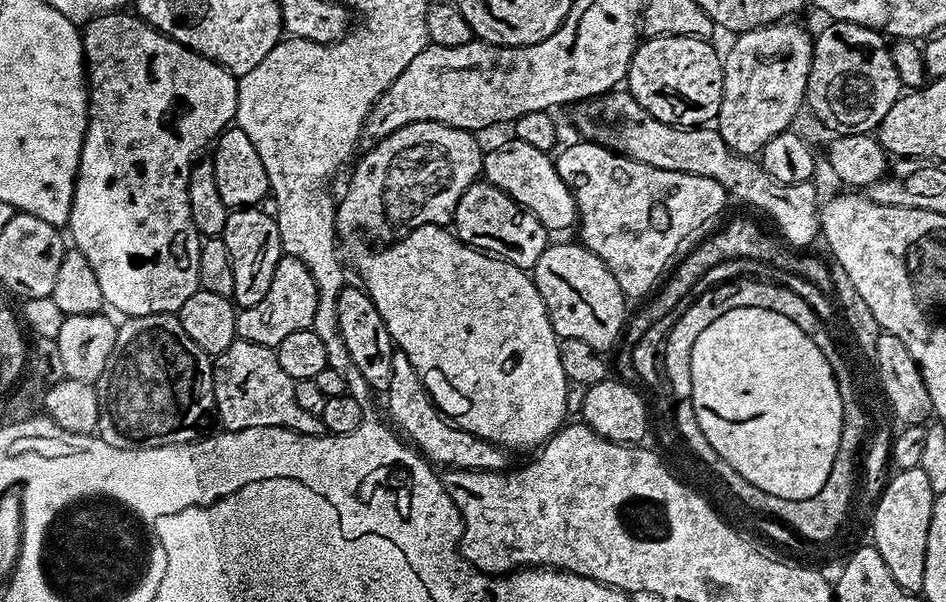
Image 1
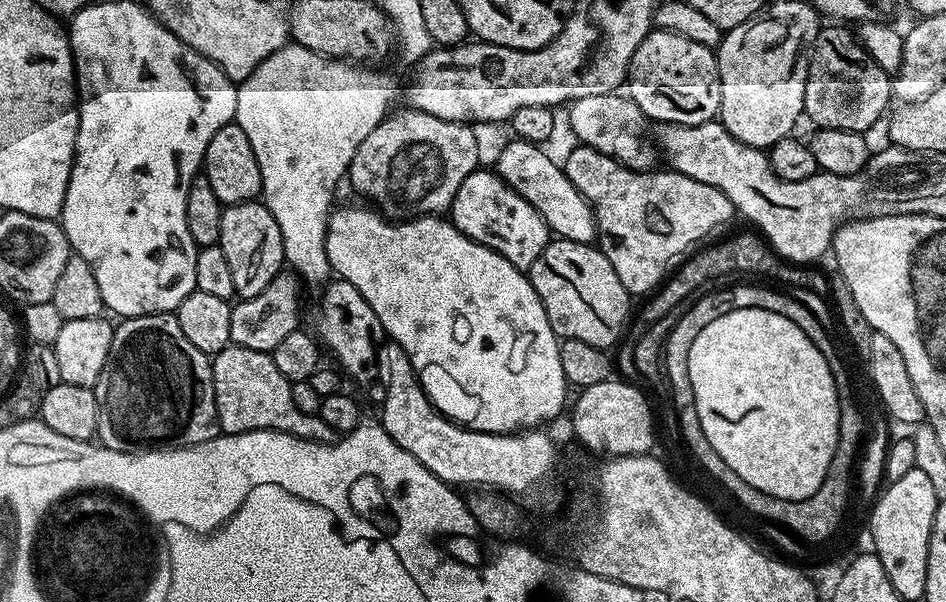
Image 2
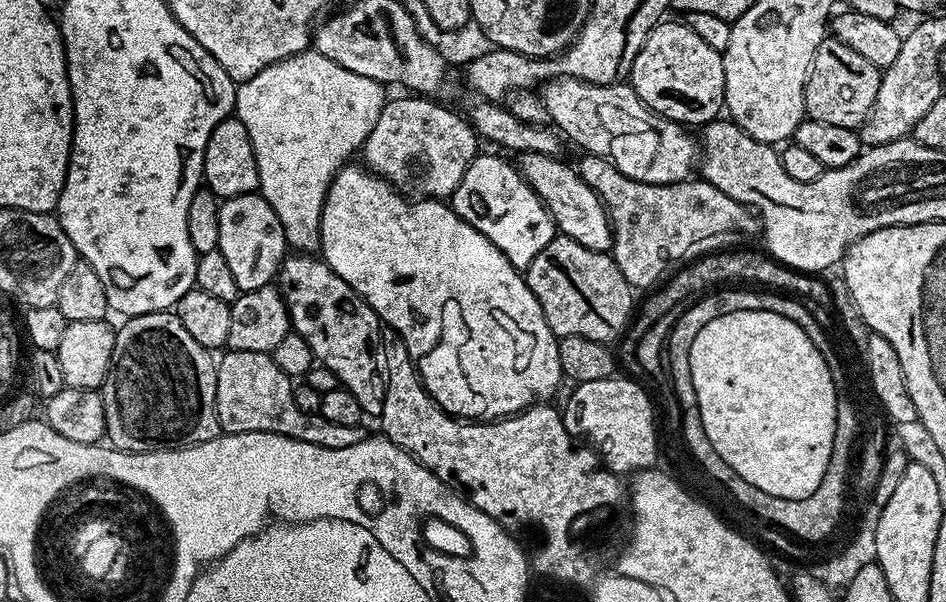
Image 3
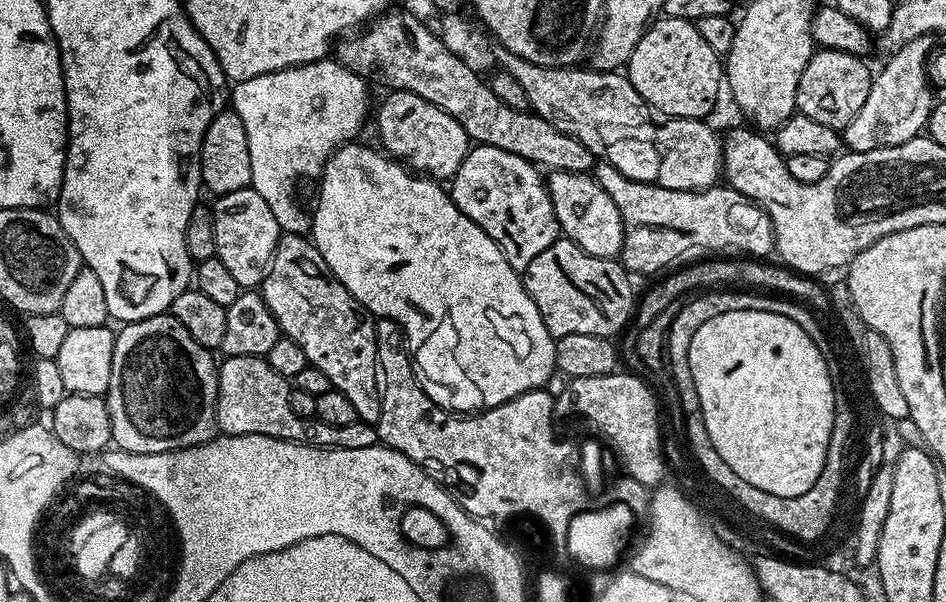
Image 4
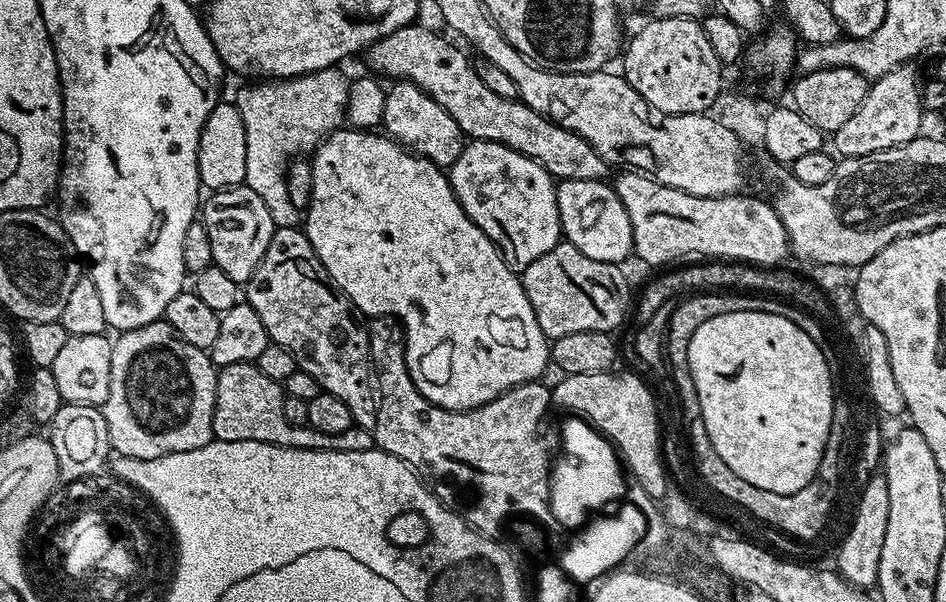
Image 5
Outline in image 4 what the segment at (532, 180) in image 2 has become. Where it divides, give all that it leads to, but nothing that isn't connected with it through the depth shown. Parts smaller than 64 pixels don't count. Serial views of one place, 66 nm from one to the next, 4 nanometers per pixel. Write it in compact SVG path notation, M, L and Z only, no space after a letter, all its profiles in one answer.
M549 171L546 176L548 197L554 206L554 214L559 231L567 239L574 241L586 254L611 260L619 257L624 241L622 218L614 198L602 190L600 183L583 172Z

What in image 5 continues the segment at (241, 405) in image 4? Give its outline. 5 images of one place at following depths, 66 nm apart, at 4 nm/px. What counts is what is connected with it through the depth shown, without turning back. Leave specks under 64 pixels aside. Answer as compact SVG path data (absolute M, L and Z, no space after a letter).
M238 362L219 369L216 374L216 401L212 415L212 434L217 440L226 442L266 442L287 448L313 448L327 452L361 452L376 447L376 438L371 428L353 426L344 433L323 433L311 426L294 426L286 422L285 391L283 383L264 374L254 362Z

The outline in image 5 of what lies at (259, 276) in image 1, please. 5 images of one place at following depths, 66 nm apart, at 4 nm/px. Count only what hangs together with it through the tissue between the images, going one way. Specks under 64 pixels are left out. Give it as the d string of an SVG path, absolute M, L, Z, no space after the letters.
M246 186L221 188L213 191L209 196L212 197L209 200L207 197L202 204L202 222L206 226L206 234L210 234L212 262L222 270L226 270L226 274L230 274L230 278L234 278L236 284L247 285L266 254L266 246L270 246L270 238L276 233L274 218L270 218L270 210L266 210L266 202L262 202L262 198L258 198L258 194L254 194L254 190Z

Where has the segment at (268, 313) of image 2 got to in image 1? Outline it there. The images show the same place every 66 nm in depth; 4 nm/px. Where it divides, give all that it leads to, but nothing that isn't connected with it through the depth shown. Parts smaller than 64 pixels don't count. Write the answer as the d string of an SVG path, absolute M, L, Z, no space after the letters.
M281 255L278 266L274 266L274 278L270 278L270 290L266 298L252 308L240 308L236 313L236 335L246 342L261 344L275 349L282 338L294 334L294 330L311 328L314 314L318 310L318 286L314 286L314 274L293 256Z

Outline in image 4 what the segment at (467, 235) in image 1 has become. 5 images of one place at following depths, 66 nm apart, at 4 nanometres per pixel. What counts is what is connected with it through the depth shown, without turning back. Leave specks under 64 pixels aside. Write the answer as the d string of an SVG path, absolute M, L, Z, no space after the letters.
M476 144L469 147L462 166L458 166L456 175L451 177L451 184L450 195L458 210L500 247L512 268L523 270L530 266L546 246L557 240L558 225L546 180L532 161L498 150L498 146Z

